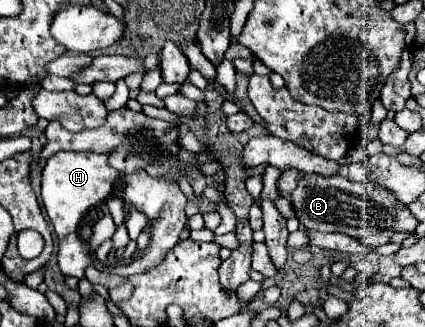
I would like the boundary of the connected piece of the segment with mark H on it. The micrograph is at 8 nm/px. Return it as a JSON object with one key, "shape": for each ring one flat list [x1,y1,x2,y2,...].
{"shape":[[58,151,48,157,42,171,42,201,46,213,52,221,54,233,58,235,58,265,64,275,72,275,82,279,88,265,98,265,90,237,86,229,86,217,92,209,96,209,102,201,114,195,114,185,120,179,120,171,108,165,106,153,90,153,90,151]]}

